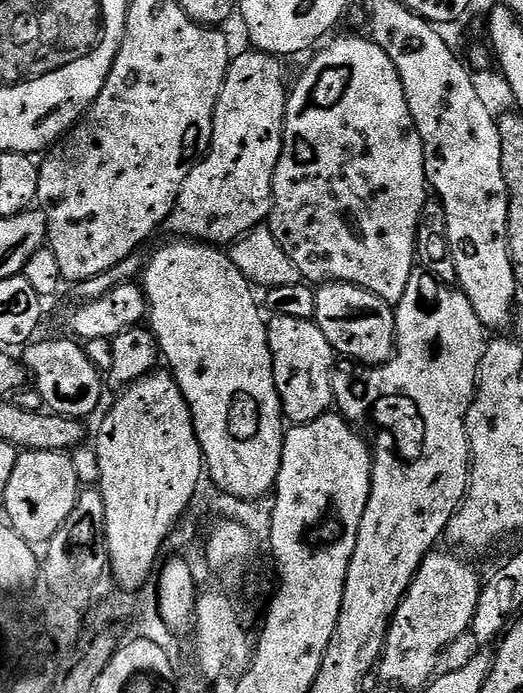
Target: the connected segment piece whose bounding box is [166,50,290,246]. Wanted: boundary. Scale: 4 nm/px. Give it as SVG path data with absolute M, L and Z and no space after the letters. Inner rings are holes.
M247 51L241 56L231 57L214 110L212 141L202 159L190 170L186 182L182 182L174 210L166 221L166 228L177 232L177 237L191 238L213 246L228 246L250 230L261 227L272 209L272 183L284 145L284 111L288 105L290 79L281 57Z

